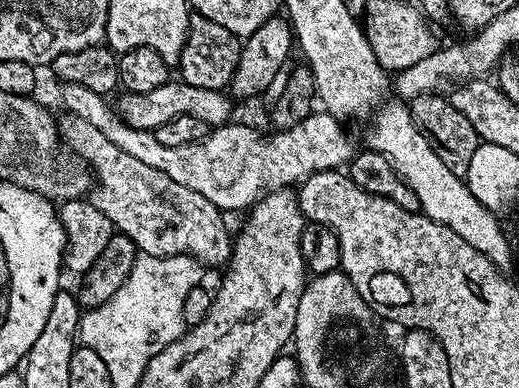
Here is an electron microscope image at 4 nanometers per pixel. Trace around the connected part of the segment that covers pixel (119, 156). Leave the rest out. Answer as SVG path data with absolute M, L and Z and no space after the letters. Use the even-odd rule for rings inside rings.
M68 114L67 119L60 118L57 123L58 130L61 132L61 139L76 151L82 162L88 164L93 172L93 179L97 186L90 192L91 202L113 221L116 232L125 237L129 237L135 242L136 252L153 257L169 257L170 255L190 255L197 260L200 265L208 268L222 268L231 257L231 245L233 242L232 232L227 232L227 223L224 212L213 205L201 193L193 193L193 189L185 189L185 185L173 181L165 173L151 168L149 165L137 161L137 157L129 157L129 153L119 151L101 129L94 125L89 125L89 121L79 119L76 115Z

